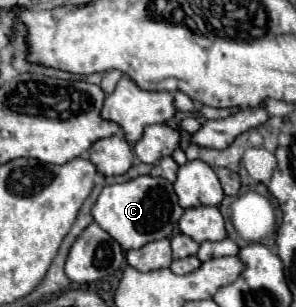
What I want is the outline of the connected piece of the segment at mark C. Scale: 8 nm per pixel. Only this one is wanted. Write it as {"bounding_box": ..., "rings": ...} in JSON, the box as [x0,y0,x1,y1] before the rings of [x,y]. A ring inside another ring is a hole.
{"bounding_box":[91,174,183,250],"rings":[[[151,174],[137,176],[123,184],[111,184],[105,186],[91,210],[93,220],[113,238],[121,244],[121,248],[137,250],[149,242],[169,238],[177,222],[183,214],[183,208],[179,206],[177,194],[173,190],[173,184],[165,178],[155,178]]]}

